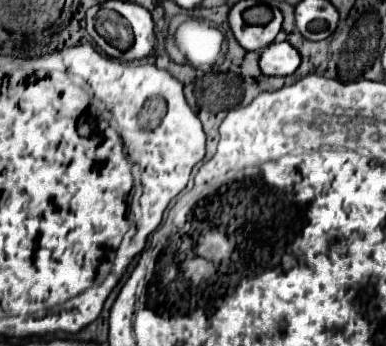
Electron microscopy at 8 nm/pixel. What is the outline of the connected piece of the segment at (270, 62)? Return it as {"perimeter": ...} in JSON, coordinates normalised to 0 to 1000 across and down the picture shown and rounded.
{"perimeter":[[[702,124],[671,165],[671,194],[681,217],[754,217],[780,182],[780,165],[749,124]]]}

